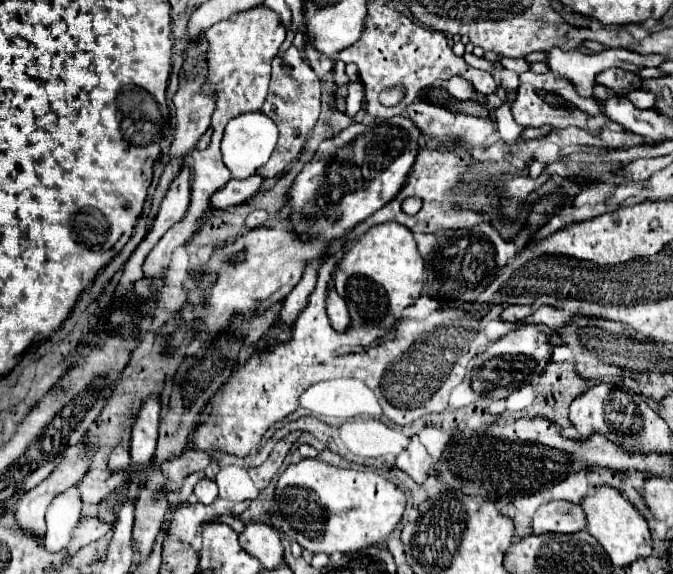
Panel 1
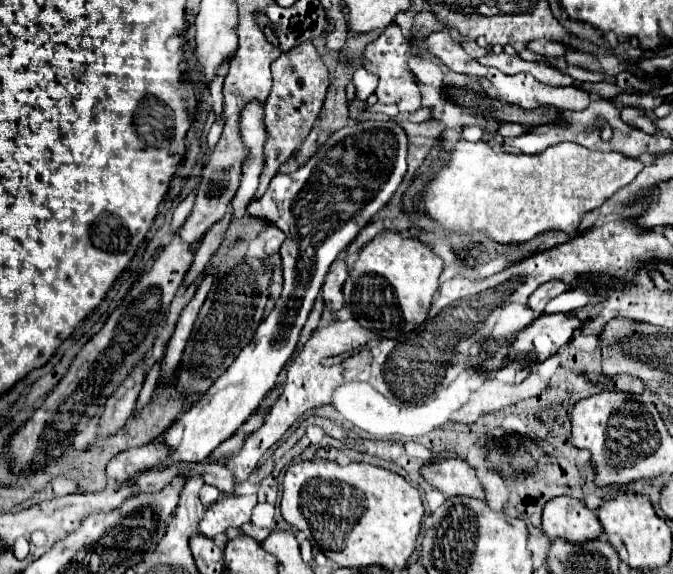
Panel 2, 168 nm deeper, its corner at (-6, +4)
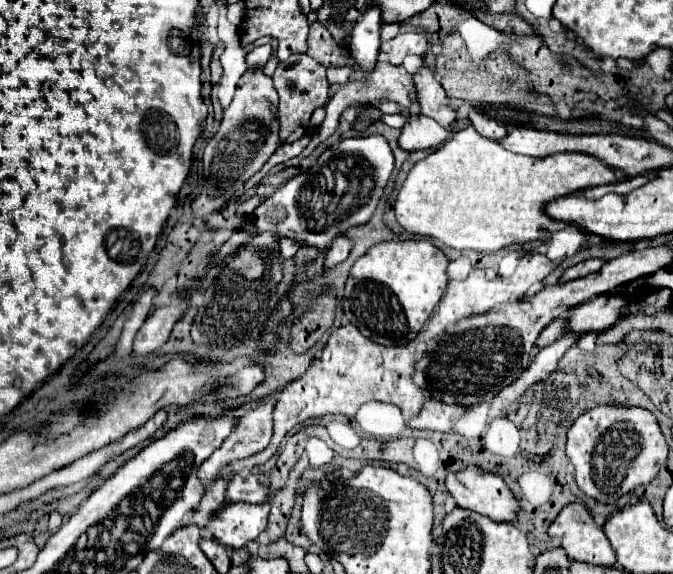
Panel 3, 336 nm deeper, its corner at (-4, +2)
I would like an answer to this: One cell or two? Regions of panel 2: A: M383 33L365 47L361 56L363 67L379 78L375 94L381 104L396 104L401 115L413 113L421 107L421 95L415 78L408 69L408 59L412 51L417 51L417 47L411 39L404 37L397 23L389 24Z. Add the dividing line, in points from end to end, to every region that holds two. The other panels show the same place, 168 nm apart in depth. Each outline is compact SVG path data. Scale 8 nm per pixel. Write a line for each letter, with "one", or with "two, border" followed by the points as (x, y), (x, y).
A: one

